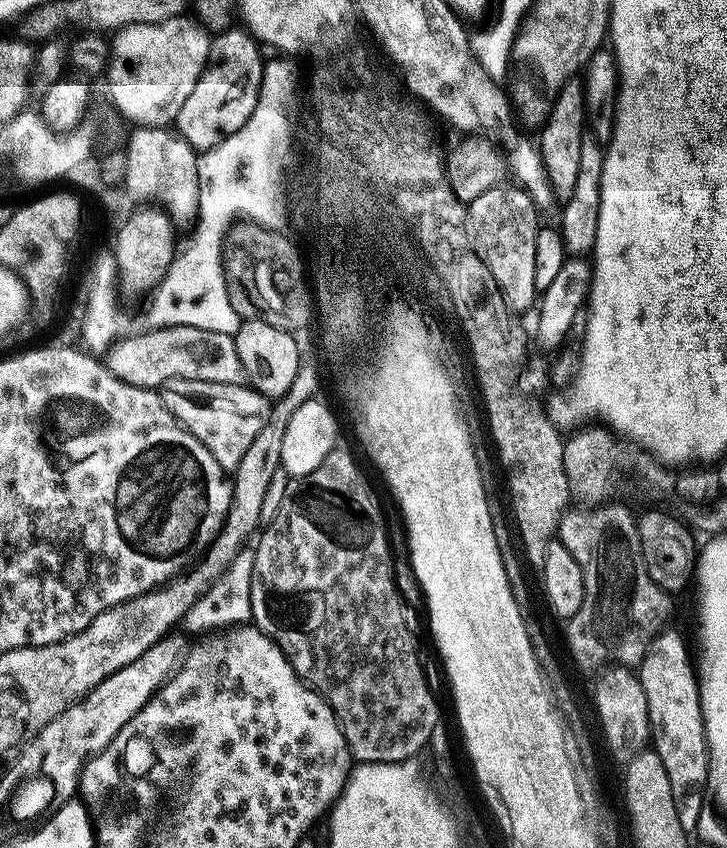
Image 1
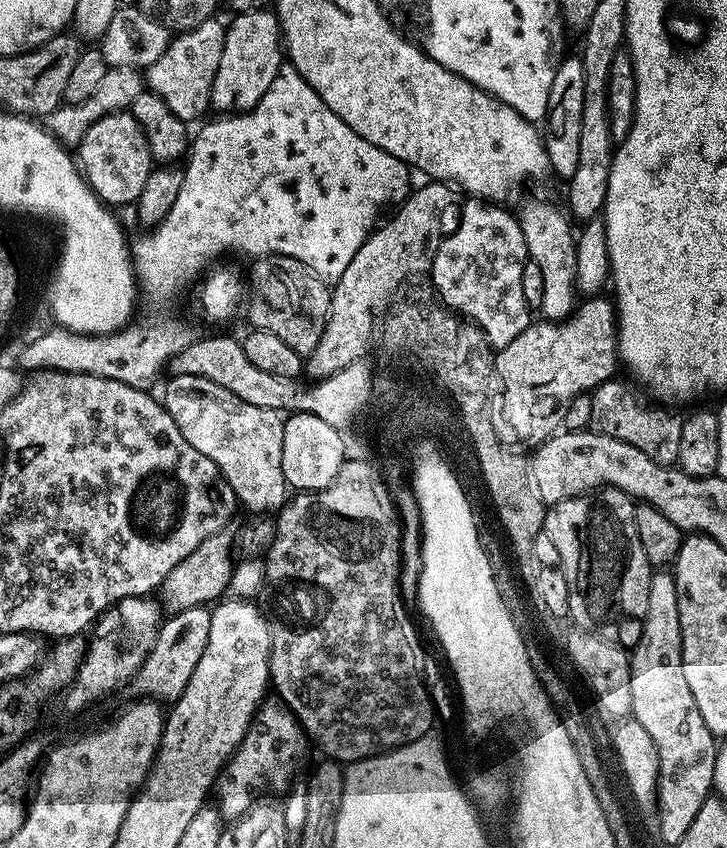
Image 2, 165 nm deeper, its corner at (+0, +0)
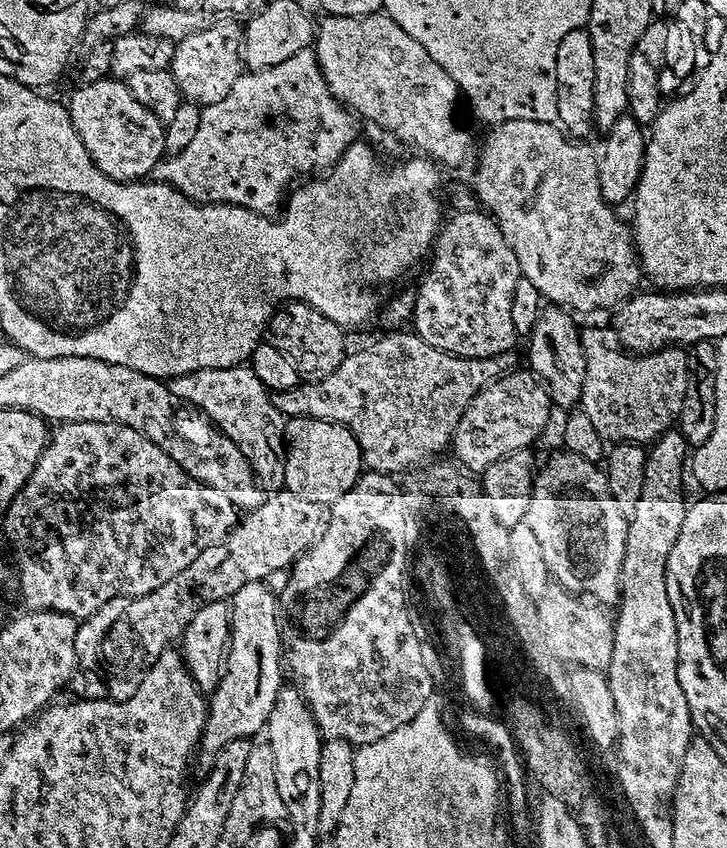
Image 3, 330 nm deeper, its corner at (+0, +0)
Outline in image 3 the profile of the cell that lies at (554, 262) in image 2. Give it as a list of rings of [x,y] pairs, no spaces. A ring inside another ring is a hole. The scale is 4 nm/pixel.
[[[548,306],[543,309],[538,318],[538,322],[534,326],[528,344],[528,364],[533,377],[537,381],[540,380],[543,387],[546,389],[549,401],[553,405],[556,404],[560,408],[566,408],[565,410],[572,410],[580,403],[580,395],[582,394],[582,386],[584,385],[584,379],[586,378],[586,360],[584,358],[584,345],[582,343],[581,329],[576,329],[576,324],[571,320],[573,317],[569,315],[565,309],[555,306]]]

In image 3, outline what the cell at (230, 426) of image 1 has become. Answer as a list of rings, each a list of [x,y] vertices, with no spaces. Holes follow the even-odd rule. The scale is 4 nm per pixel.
[[[250,366],[234,368],[199,368],[197,372],[171,377],[167,388],[173,401],[187,402],[208,415],[246,454],[256,475],[256,483],[265,493],[271,494],[284,488],[286,462],[284,461],[284,426],[286,418],[277,410],[270,399],[267,388],[258,382]]]

